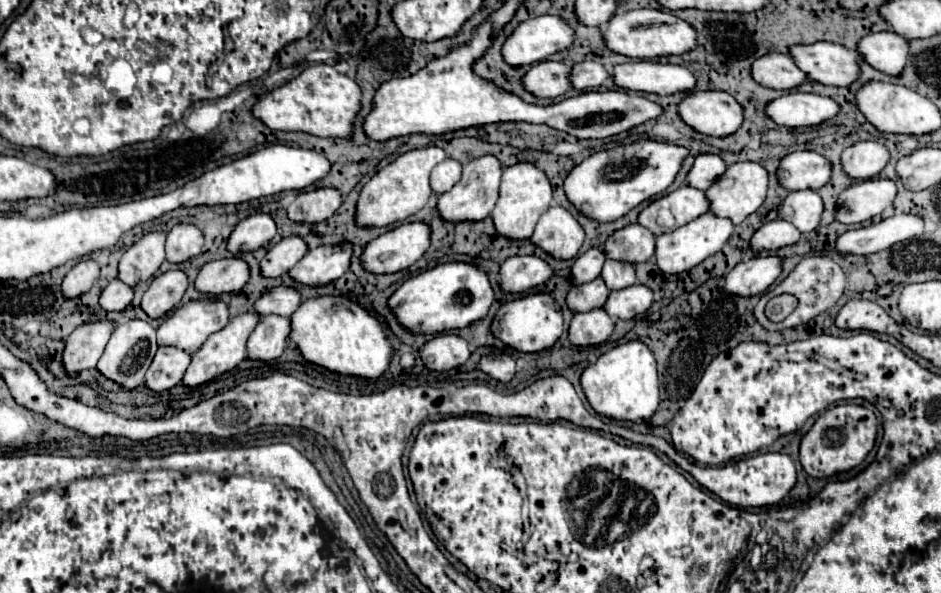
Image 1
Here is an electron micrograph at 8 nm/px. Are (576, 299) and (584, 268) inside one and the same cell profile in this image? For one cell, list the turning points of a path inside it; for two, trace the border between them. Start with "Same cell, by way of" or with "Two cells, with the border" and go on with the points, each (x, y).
Two cells, with the border (574, 285), (586, 284), (587, 282), (591, 282), (591, 280), (595, 280), (595, 278), (598, 278), (601, 275)

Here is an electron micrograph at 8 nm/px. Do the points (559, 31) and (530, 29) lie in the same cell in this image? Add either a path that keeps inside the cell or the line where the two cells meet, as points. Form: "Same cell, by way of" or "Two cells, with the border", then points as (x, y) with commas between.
Same cell, by way of (545, 37)

